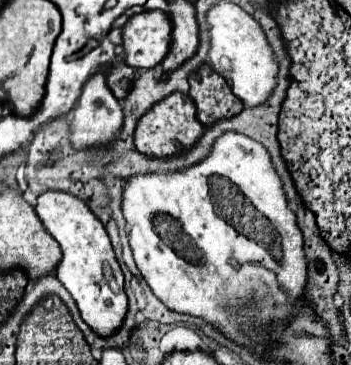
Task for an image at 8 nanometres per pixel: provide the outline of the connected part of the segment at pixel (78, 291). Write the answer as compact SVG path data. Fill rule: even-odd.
M47 191L39 195L35 211L63 251L63 259L57 267L57 279L75 299L83 321L99 337L111 337L123 325L127 313L127 295L123 287L123 271L105 227L81 199L61 191Z

